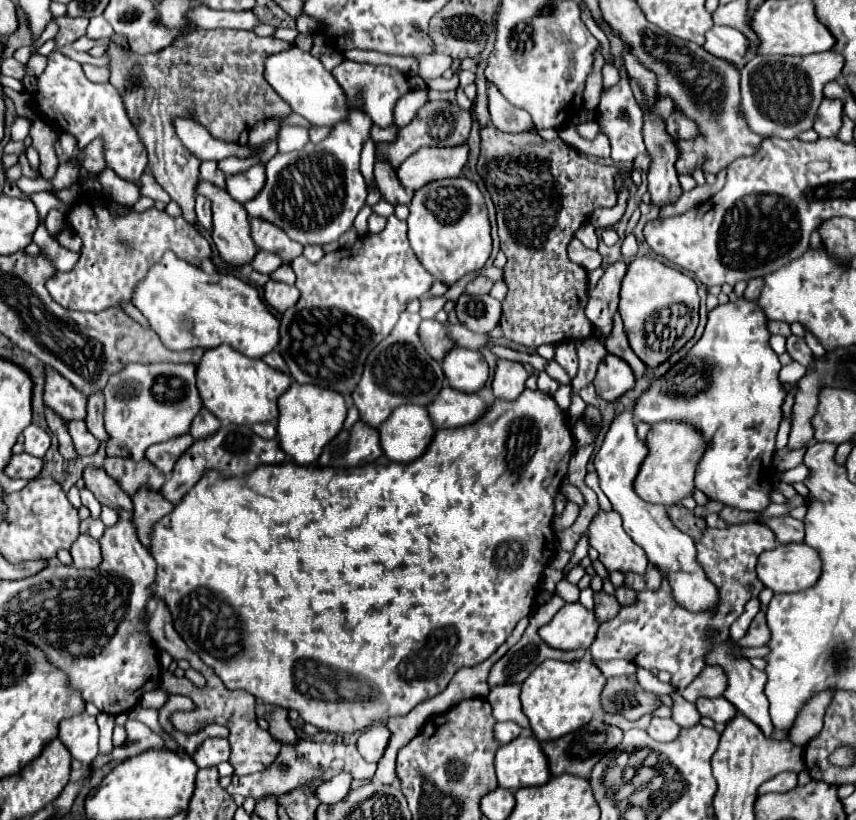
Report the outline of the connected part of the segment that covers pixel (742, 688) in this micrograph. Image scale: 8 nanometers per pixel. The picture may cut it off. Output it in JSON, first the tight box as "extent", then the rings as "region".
{"extent":[707,640,773,738],"region":[[[731,640],[715,646],[709,656],[707,656],[707,664],[719,664],[725,668],[727,676],[729,676],[729,686],[725,690],[725,698],[741,712],[745,714],[751,722],[755,722],[761,732],[771,738],[773,736],[773,722],[771,722],[771,716],[769,716],[769,702],[767,702],[767,696],[765,696],[765,684],[767,684],[767,676],[763,670],[757,670],[755,666],[751,666],[751,662],[745,662],[745,660],[733,660],[731,654],[729,654],[729,646],[731,646]]]}

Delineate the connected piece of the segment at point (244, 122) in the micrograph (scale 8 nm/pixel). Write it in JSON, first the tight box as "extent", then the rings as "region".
{"extent":[105,28,293,224],"region":[[[223,28],[189,32],[189,36],[177,38],[169,48],[163,48],[157,54],[145,54],[145,56],[137,56],[135,52],[109,42],[109,50],[105,54],[109,58],[109,82],[117,88],[117,92],[121,92],[127,116],[149,152],[149,166],[147,166],[149,172],[169,192],[169,196],[183,208],[183,218],[187,222],[195,224],[195,188],[199,182],[201,160],[193,156],[181,144],[181,140],[177,140],[173,118],[191,118],[195,122],[201,122],[213,137],[231,143],[238,143],[241,132],[251,130],[261,120],[287,118],[291,114],[291,108],[265,82],[263,62],[265,62],[265,56],[287,50],[291,46],[293,44],[275,40],[271,36],[259,38],[249,30],[223,30]]]}

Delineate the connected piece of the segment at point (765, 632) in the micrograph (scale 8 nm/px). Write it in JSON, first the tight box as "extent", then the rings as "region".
{"extent":[739,612,769,648],"region":[[[759,612],[753,618],[753,622],[749,626],[749,632],[739,642],[739,646],[755,648],[755,646],[765,646],[767,642],[769,642],[769,626],[767,626],[767,620],[765,620],[765,612]]]}

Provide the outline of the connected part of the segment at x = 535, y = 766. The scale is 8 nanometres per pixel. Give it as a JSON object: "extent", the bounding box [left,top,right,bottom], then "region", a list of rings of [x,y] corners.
{"extent":[495,734,551,792],"region":[[[521,734],[501,746],[495,754],[495,770],[499,786],[513,792],[523,786],[541,786],[551,778],[547,756],[531,734]]]}

